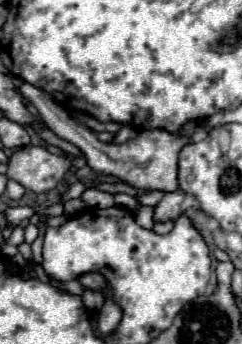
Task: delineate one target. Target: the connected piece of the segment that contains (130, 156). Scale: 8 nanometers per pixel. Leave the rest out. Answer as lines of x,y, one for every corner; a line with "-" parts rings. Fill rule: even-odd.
22,83
20,93
32,103
36,105
40,117
44,119
44,123
60,137
66,139
70,143
74,143
76,147
80,147
86,155
88,165
102,175
110,175
116,177
120,181
124,181
126,185
134,187
134,189
144,189
144,191
164,191
164,193
172,193
178,191
178,153
180,149
190,143
188,137
182,135
174,135
168,133
164,129
146,129
140,131
138,137
126,141
126,143
102,143
98,141
96,133
92,133
88,127
76,123
74,119
70,119
70,115
66,113
64,107
60,107
56,103
56,99
52,95
48,95
46,91
30,85
30,83

